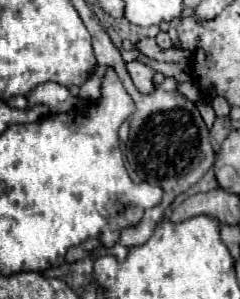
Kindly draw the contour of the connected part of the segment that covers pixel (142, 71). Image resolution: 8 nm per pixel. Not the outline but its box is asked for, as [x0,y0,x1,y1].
[127,62,155,94]

